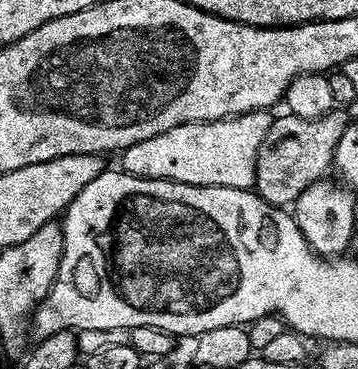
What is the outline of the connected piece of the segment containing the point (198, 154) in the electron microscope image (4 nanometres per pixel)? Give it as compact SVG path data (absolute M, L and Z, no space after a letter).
M261 110L229 116L226 120L174 126L174 130L166 130L166 134L154 134L154 138L146 138L146 142L134 142L134 146L123 149L118 156L119 167L131 176L151 180L251 189L256 183L258 146L262 146L262 138L266 138L273 119L271 111Z

